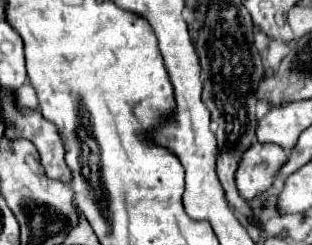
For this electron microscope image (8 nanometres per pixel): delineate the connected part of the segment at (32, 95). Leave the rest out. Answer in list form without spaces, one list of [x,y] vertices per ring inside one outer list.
[[[24,84],[16,91],[16,99],[19,110],[32,108],[32,103],[38,103],[36,93],[30,84]]]

